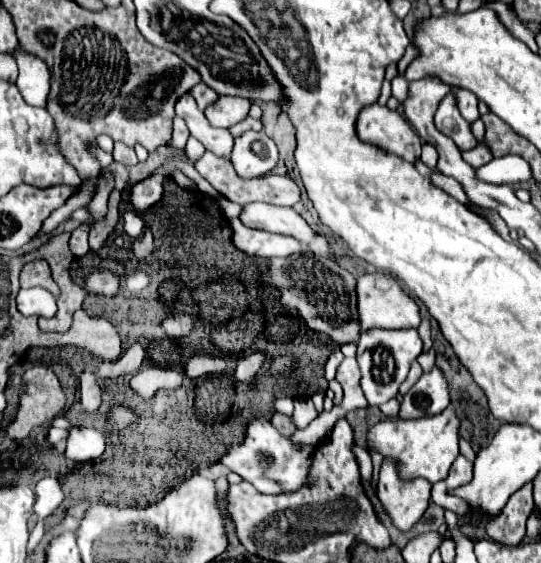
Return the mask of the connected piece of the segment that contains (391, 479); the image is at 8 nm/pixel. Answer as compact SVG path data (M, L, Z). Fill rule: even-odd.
M393 461L381 465L377 497L389 515L391 523L401 531L409 531L415 523L421 521L427 505L429 505L431 483L427 479L401 481L397 477L397 467Z

